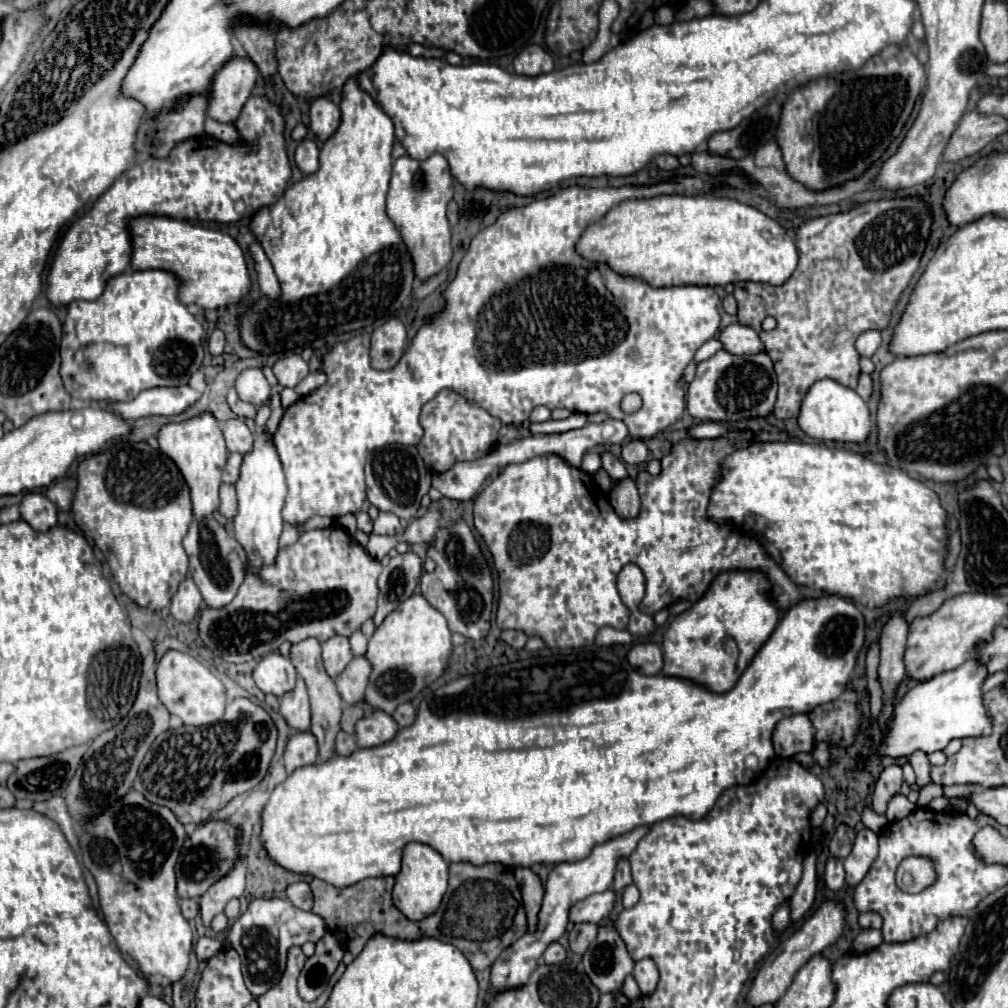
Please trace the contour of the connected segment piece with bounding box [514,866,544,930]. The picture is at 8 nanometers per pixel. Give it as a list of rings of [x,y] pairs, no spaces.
[[[514,868],[514,878],[520,884],[522,890],[522,900],[526,904],[526,914],[528,914],[528,928],[534,930],[536,922],[538,922],[538,908],[542,904],[542,896],[544,896],[544,888],[540,882],[540,876],[534,874],[530,868]]]

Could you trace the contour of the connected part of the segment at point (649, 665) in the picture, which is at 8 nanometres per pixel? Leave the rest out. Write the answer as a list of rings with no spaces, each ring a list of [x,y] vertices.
[[[652,642],[636,644],[628,652],[628,662],[630,662],[632,668],[638,668],[642,674],[660,674],[662,650]]]

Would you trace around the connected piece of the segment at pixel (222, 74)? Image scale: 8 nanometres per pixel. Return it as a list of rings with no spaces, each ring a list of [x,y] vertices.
[[[232,56],[212,78],[208,118],[234,122],[258,80],[258,66],[250,58]]]

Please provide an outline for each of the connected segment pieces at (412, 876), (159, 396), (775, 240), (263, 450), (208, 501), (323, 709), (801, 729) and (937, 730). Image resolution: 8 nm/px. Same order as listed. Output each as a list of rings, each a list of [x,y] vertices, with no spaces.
[[[410,842],[402,852],[402,870],[396,874],[396,884],[392,892],[394,906],[410,920],[422,920],[434,912],[448,888],[448,862],[430,846],[420,842]]]
[[[176,386],[176,388],[148,388],[130,402],[100,402],[100,404],[110,408],[122,420],[132,422],[142,416],[180,414],[198,398],[200,392],[192,390],[190,386]]]
[[[664,194],[646,200],[626,200],[614,206],[600,222],[586,228],[578,240],[578,254],[594,262],[606,262],[614,272],[622,276],[638,276],[658,288],[678,284],[726,286],[742,280],[780,286],[792,276],[800,260],[794,238],[788,236],[786,228],[782,228],[776,220],[768,218],[760,210],[730,198],[678,194]]]
[[[266,432],[254,434],[252,450],[242,456],[240,478],[234,484],[238,496],[238,512],[232,520],[234,538],[246,550],[246,556],[254,560],[254,564],[272,564],[278,554],[278,536],[282,532],[282,508],[286,498],[286,478],[282,470],[282,462],[278,458],[274,440]]]
[[[202,412],[194,418],[164,424],[158,430],[158,446],[166,456],[174,460],[178,470],[182,472],[188,488],[190,498],[194,498],[194,518],[206,518],[218,508],[218,488],[220,488],[220,476],[222,468],[228,458],[228,448],[224,444],[224,436],[220,430],[218,420],[212,416],[212,412]]]
[[[306,638],[298,644],[292,644],[290,648],[290,662],[294,664],[296,672],[304,678],[308,686],[308,696],[310,696],[310,708],[312,708],[312,734],[318,740],[318,750],[320,750],[320,760],[328,760],[334,754],[334,740],[336,734],[340,732],[340,716],[342,716],[342,698],[338,696],[338,690],[334,686],[334,680],[326,674],[322,656],[320,656],[320,642],[316,638]]]
[[[794,714],[780,720],[772,734],[776,756],[792,758],[798,752],[812,752],[816,742],[814,734],[816,728],[810,722],[808,714]]]
[[[970,658],[954,670],[918,682],[898,702],[898,708],[894,708],[894,724],[890,724],[890,736],[880,744],[880,754],[910,756],[916,750],[928,754],[944,750],[954,738],[988,736],[992,732],[992,716],[988,716],[982,696],[982,684],[986,678],[986,666],[976,658]]]

